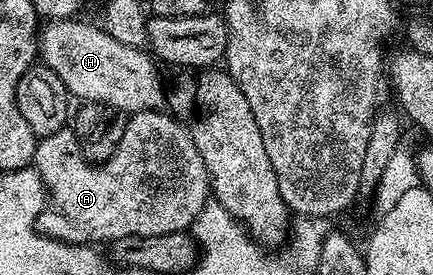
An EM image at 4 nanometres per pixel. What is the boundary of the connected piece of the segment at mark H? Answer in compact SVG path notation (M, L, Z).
M79 20L50 22L45 25L46 28L42 28L38 38L38 52L42 64L55 72L69 93L74 98L79 97L78 100L81 101L105 103L127 115L164 108L165 87L161 84L160 73L155 69L154 58L142 48L123 45L107 34L102 26Z

